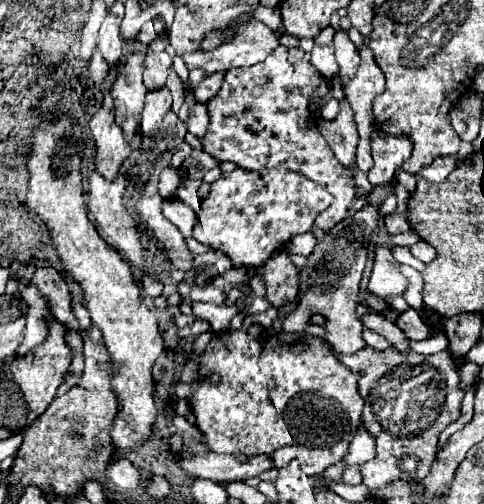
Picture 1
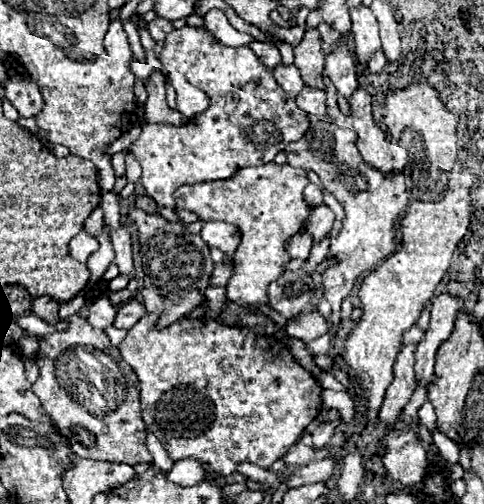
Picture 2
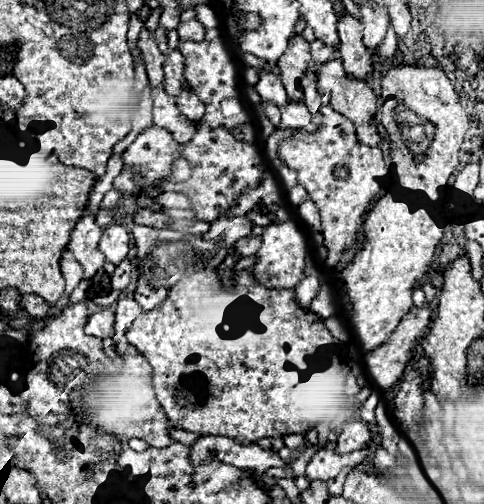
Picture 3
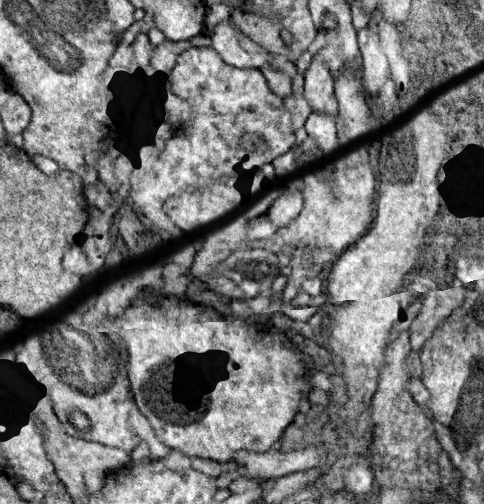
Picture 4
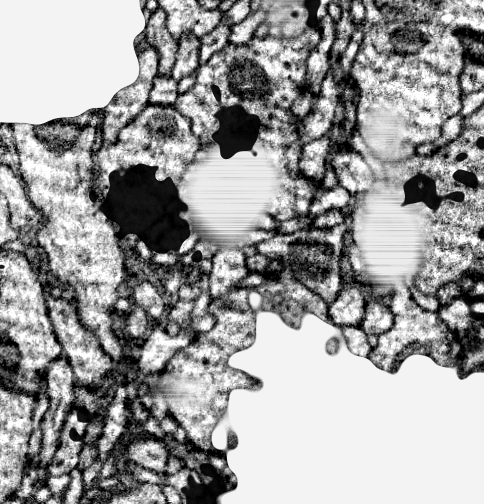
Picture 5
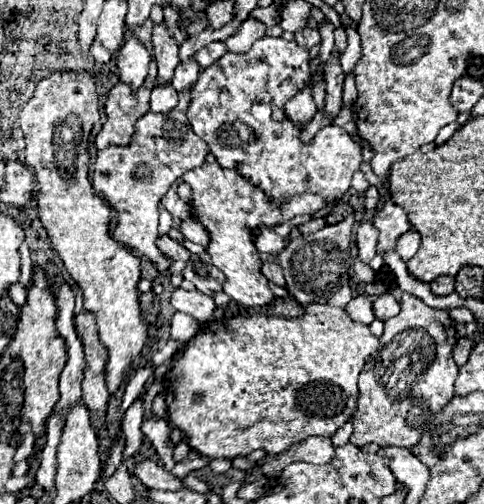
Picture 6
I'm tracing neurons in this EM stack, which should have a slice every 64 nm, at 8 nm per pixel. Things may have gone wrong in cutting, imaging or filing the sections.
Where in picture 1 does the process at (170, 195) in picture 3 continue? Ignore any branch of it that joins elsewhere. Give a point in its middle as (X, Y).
(255, 215)

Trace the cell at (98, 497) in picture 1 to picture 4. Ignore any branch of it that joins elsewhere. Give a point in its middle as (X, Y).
(392, 499)

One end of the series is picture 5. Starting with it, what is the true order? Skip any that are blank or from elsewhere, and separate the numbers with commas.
5, 3, 6, 2, 4, 1

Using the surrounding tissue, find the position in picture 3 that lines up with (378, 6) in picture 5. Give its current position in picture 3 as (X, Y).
(111, 12)

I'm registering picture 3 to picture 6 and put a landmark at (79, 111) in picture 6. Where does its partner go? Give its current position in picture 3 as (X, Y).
(404, 114)

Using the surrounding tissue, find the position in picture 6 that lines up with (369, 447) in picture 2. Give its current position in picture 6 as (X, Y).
(112, 456)

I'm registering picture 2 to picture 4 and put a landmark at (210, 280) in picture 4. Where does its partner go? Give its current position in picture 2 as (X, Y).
(245, 304)

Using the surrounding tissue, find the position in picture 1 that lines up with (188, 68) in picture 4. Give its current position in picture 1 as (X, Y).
(298, 65)

